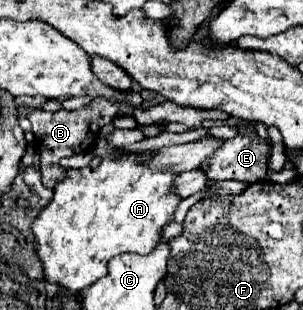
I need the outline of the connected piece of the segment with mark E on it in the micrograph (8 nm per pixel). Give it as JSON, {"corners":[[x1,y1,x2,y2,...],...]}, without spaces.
{"corners":[[235,136,217,148,205,164,205,176,211,182,217,180,243,180,247,184,255,184,265,180,267,176,267,158,269,158,271,144,263,138,249,138,249,136]]}

